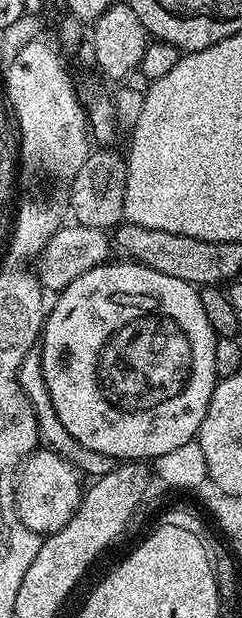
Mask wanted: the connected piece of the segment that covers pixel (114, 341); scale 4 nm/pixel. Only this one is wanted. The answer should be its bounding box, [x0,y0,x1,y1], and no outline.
[38,260,217,460]

